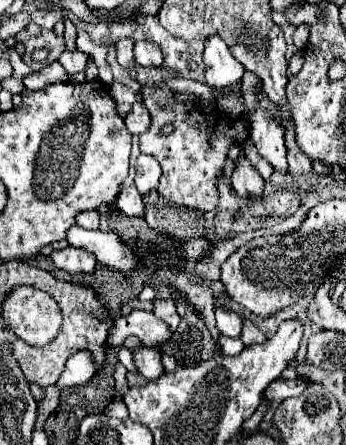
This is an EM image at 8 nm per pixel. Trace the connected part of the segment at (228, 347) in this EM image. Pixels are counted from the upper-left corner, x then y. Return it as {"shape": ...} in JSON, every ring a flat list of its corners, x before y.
{"shape":[[218,334,216,344,222,350,222,354,226,354,226,356,236,356,236,354,240,354,244,350,244,344,242,344,240,338,228,338,224,334]]}

